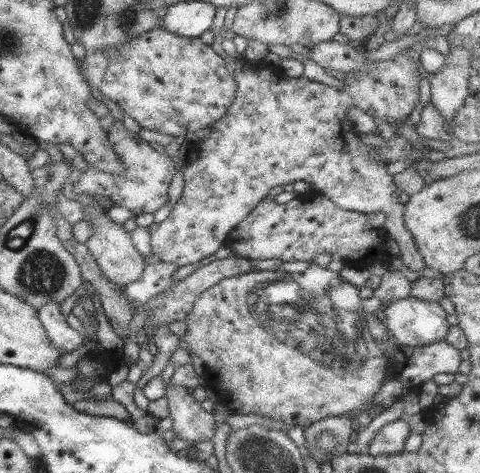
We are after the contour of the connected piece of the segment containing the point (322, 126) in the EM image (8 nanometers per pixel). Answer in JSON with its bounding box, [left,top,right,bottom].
[148,50,426,275]

